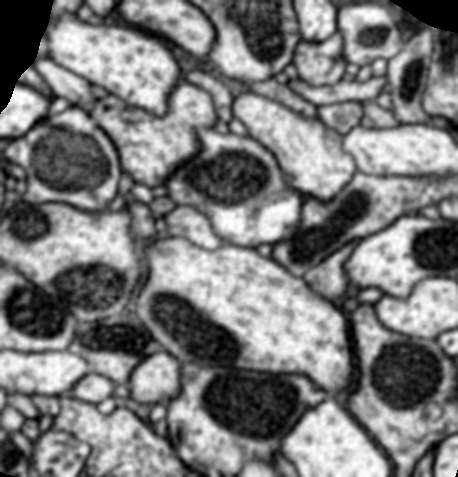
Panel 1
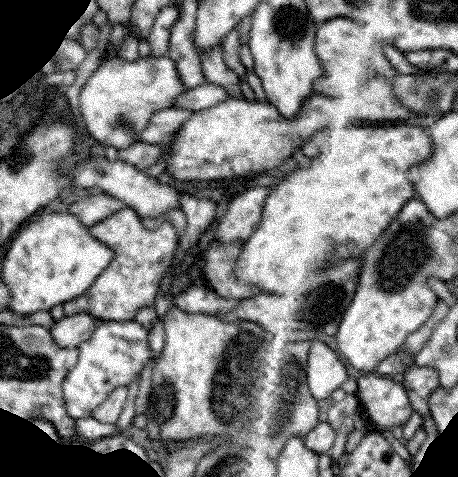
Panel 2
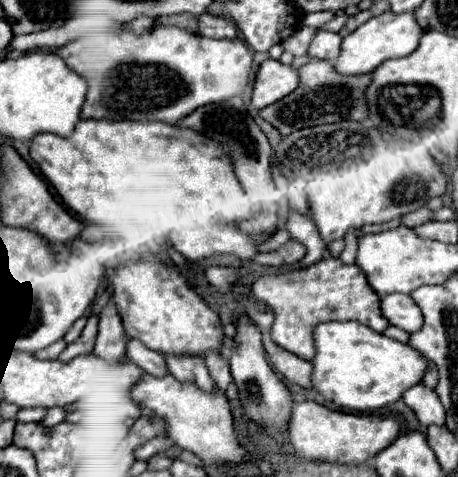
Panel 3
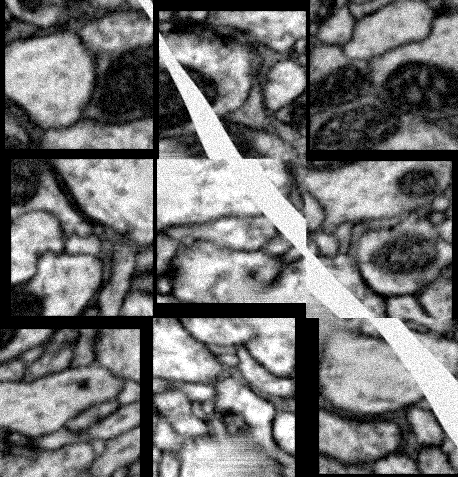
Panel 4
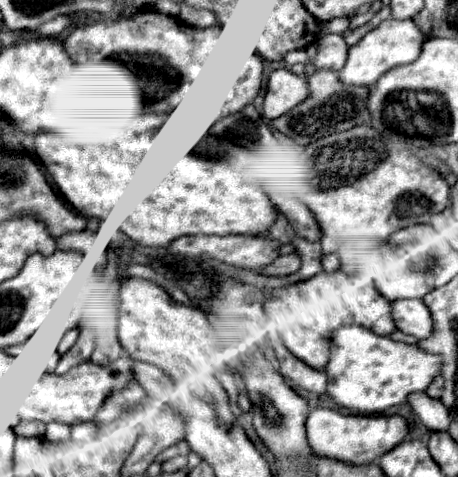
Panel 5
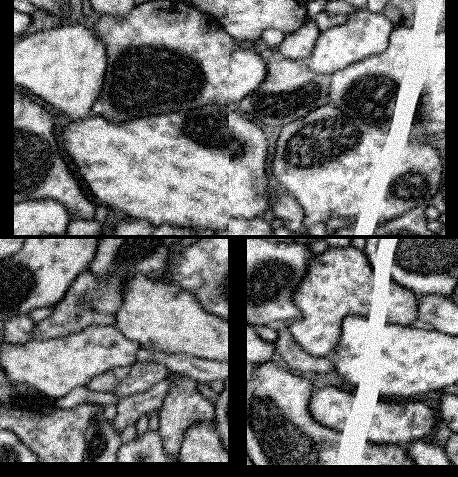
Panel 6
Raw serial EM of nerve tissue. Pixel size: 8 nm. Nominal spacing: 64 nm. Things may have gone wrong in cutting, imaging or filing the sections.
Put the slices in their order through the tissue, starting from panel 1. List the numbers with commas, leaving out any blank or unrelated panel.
1, 6, 4, 5, 3, 2

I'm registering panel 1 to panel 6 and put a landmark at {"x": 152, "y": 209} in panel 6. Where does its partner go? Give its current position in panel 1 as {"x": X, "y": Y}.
{"x": 300, "y": 289}

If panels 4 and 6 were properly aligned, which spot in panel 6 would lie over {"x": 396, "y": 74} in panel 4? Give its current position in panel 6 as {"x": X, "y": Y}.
{"x": 361, "y": 85}

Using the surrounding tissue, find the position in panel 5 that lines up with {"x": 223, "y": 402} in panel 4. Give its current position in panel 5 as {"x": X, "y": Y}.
{"x": 262, "y": 401}

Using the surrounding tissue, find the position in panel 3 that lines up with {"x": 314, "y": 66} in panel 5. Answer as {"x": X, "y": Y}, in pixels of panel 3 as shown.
{"x": 301, "y": 58}

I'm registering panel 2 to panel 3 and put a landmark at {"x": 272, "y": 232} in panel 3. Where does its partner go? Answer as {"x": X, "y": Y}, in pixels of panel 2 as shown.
{"x": 209, "y": 276}

